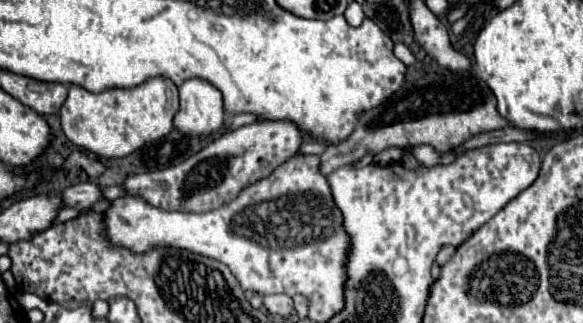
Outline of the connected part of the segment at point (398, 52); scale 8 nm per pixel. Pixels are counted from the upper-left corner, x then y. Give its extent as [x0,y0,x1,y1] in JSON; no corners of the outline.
[393,43,415,65]

